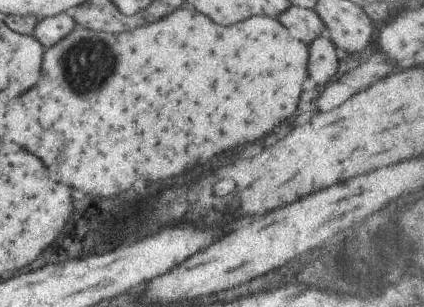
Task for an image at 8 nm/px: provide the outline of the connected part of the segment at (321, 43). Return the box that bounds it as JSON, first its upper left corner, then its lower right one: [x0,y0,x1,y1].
[308,36,338,85]

